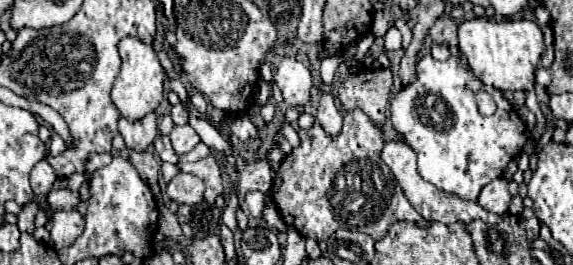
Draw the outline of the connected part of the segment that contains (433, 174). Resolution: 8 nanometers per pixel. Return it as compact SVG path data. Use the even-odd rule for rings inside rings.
M451 48L451 58L445 60L445 62L435 60L431 54L423 54L423 56L415 62L415 80L413 80L411 84L401 86L401 88L395 92L395 96L391 98L389 112L391 112L391 122L393 122L395 132L399 132L399 134L405 138L405 142L407 142L407 144L415 150L415 154L417 154L417 160L419 160L417 164L419 164L419 174L421 174L421 178L427 180L427 182L431 182L431 184L435 184L437 188L441 188L441 190L445 190L445 192L449 192L449 194L457 194L459 198L465 198L465 200L475 200L475 198L479 196L479 190L481 190L485 184L489 184L491 180L499 178L499 176L503 174L503 170L507 168L507 164L519 156L519 152L521 152L521 148L523 148L523 144L525 144L525 140L527 140L527 128L525 128L525 124L521 122L521 118L517 116L517 112L513 110L513 106L511 106L511 110L509 110L509 100L507 100L499 90L495 90L495 88L485 88L483 82L479 82L479 78L477 78L469 68L463 68L463 66L461 66L461 52L459 52L457 48ZM479 90L487 90L487 92L493 96L493 100L495 100L495 104L497 104L497 110L495 110L493 116L481 116L481 114L479 114L477 102L475 102L475 92L479 92Z

